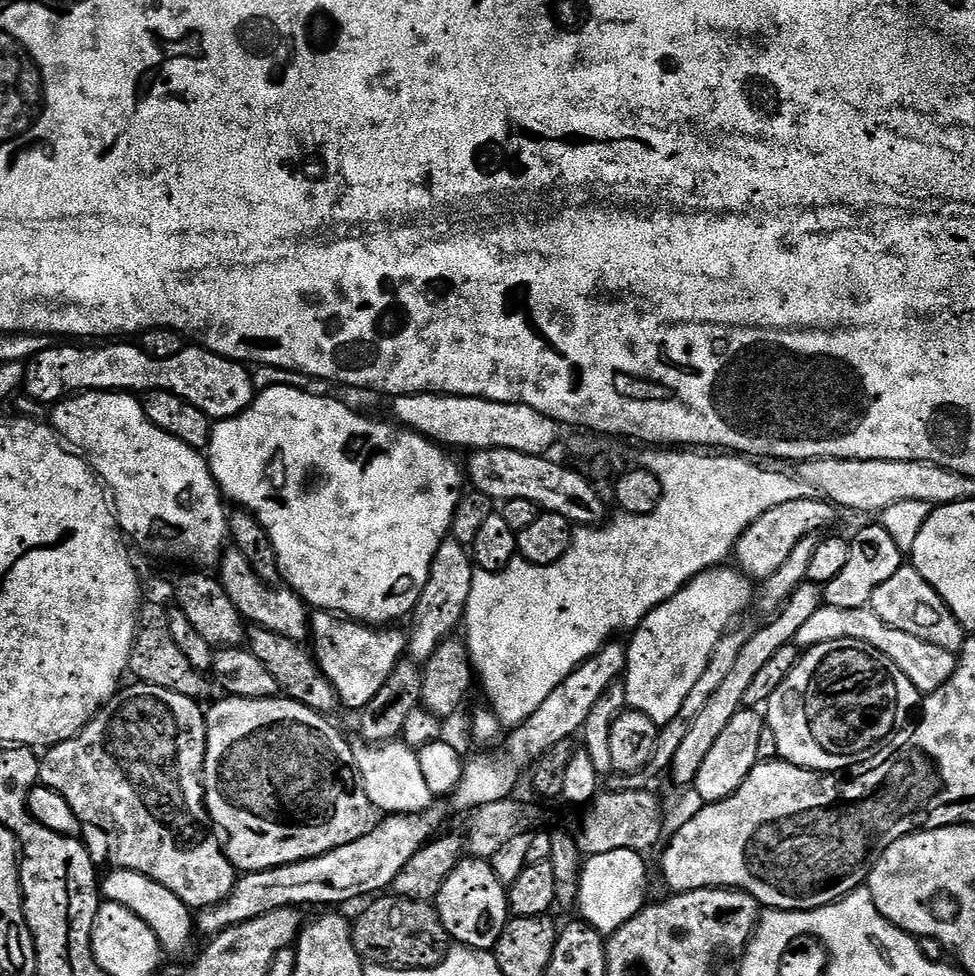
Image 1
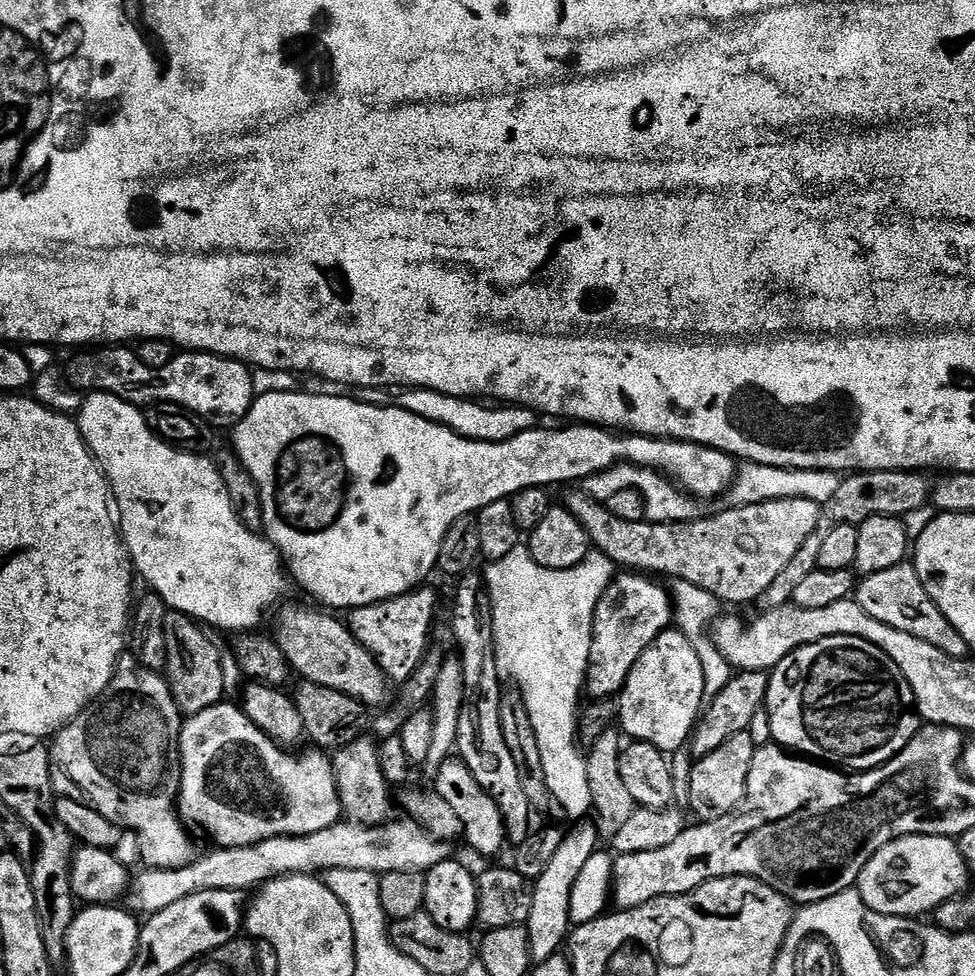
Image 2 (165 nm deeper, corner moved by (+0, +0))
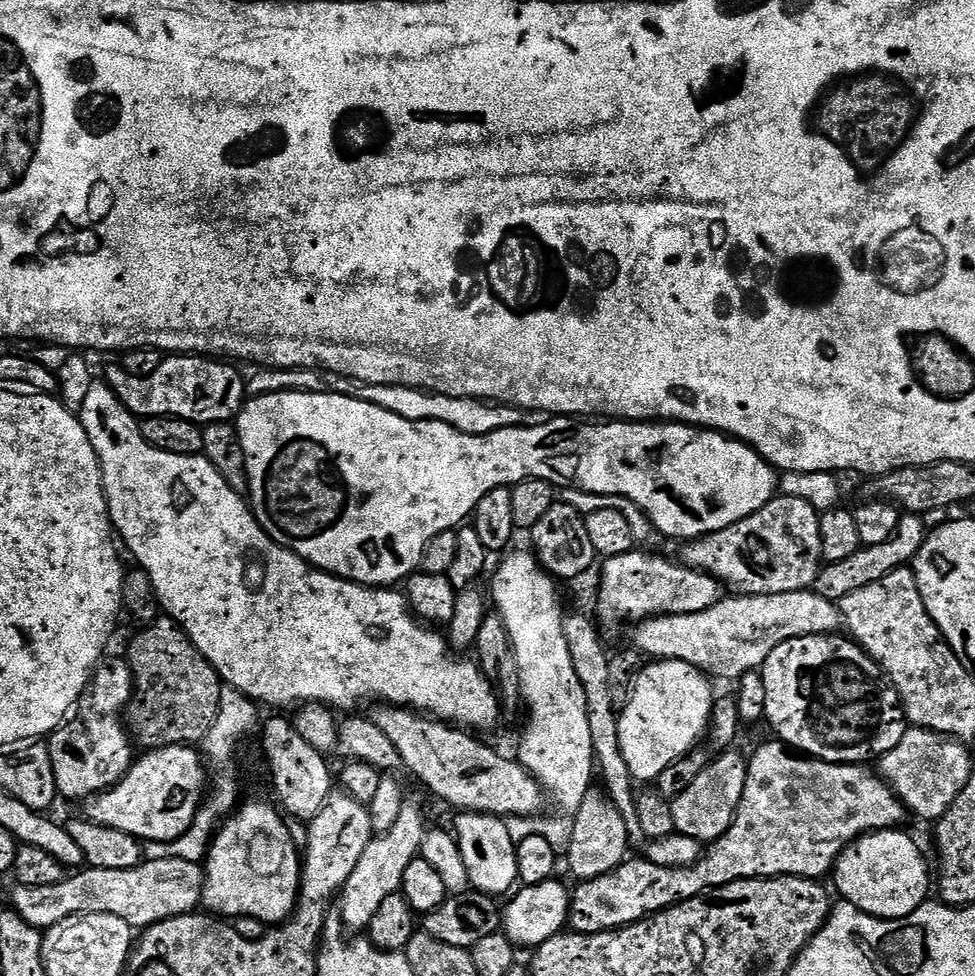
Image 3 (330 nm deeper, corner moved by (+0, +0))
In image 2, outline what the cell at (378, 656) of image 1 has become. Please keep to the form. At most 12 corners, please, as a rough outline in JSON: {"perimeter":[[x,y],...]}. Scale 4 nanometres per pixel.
{"perimeter":[[436,592],[354,608],[348,629],[393,685],[430,649]]}

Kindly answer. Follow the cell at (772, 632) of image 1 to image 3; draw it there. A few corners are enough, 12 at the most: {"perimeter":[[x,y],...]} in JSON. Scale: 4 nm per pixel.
{"perimeter":[[901,515],[886,542],[825,563],[814,591],[842,598],[909,567],[930,529]]}

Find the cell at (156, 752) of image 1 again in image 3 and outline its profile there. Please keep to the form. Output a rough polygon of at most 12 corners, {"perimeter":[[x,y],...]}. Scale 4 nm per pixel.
{"perimeter":[[105,655],[47,741],[56,790],[84,802],[134,763],[127,659]]}

